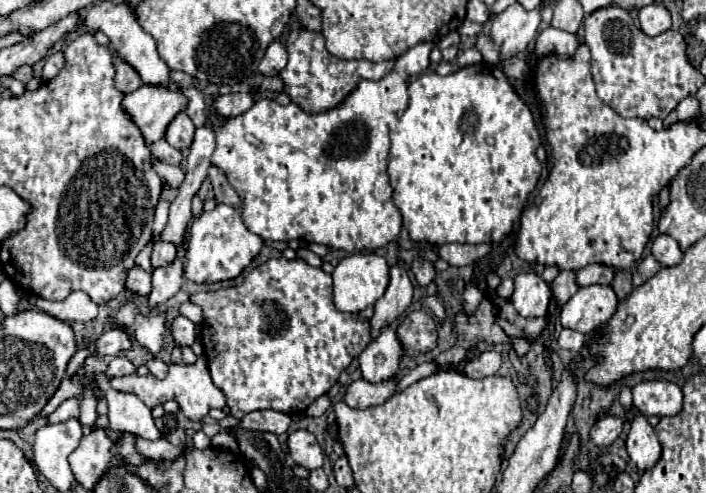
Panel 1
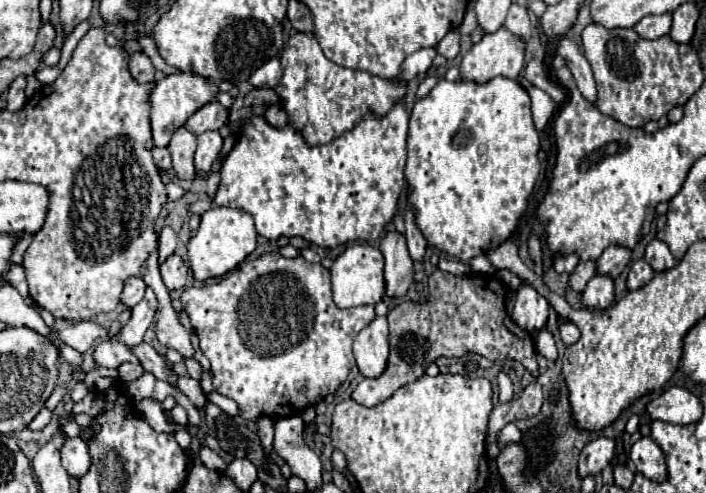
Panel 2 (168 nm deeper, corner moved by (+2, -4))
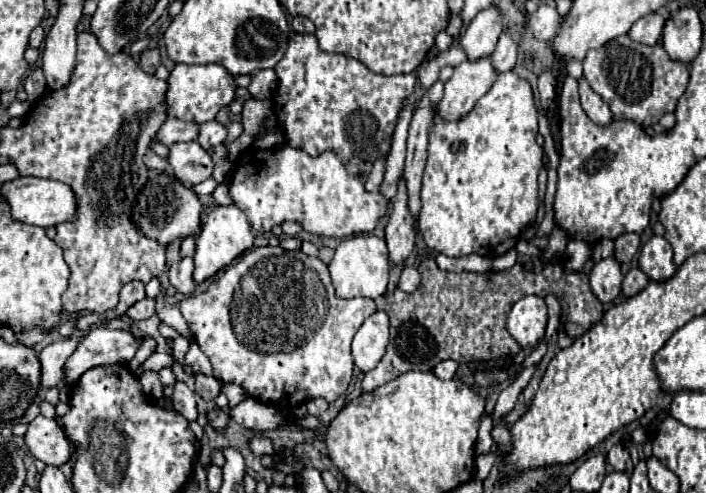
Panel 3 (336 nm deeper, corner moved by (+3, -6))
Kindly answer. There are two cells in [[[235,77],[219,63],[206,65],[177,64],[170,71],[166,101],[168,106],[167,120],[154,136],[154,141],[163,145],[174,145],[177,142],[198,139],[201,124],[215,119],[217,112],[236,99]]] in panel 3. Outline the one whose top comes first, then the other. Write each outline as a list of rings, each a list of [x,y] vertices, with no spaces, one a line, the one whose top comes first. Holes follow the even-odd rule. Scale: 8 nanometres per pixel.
[[[207,63],[206,65],[177,64],[170,71],[166,80],[168,83],[166,101],[168,116],[177,117],[181,121],[201,124],[215,119],[217,112],[236,99],[235,77],[231,75],[223,65],[219,63]]]
[[[167,116],[154,136],[154,141],[163,145],[174,145],[177,142],[193,141],[198,139],[199,127],[193,122],[181,121],[177,117]]]

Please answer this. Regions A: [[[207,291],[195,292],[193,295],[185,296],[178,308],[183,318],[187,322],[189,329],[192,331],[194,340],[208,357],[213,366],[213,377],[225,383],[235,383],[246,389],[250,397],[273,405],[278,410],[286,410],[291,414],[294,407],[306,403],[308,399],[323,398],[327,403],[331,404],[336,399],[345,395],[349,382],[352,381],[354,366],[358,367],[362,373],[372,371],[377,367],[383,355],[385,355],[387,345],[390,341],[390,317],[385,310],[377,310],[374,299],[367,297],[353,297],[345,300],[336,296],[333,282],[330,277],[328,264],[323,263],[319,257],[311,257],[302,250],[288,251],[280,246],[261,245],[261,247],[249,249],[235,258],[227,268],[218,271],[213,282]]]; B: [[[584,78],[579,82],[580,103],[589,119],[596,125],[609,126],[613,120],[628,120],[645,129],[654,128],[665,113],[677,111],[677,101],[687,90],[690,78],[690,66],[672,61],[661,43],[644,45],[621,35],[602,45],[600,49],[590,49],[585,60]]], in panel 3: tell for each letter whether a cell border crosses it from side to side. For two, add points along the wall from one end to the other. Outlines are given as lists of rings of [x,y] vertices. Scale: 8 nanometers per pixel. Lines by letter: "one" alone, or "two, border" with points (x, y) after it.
A: two, border (377, 310), (356, 329), (352, 336), (350, 350), (354, 365)
B: two, border (583, 78), (610, 108), (614, 119)

